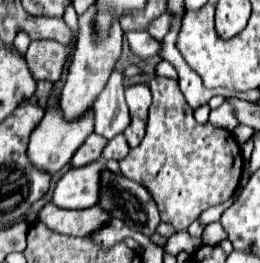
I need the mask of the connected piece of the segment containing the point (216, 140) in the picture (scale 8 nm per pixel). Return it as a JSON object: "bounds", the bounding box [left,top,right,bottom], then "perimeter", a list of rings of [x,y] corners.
{"bounds":[120,76,244,230],"perimeter":[[[156,76],[148,82],[154,96],[146,136],[138,148],[120,160],[126,178],[142,184],[152,192],[160,218],[176,230],[188,230],[198,216],[210,206],[226,202],[240,184],[244,158],[236,136],[212,124],[198,124],[192,108],[184,100],[178,82]]]}

